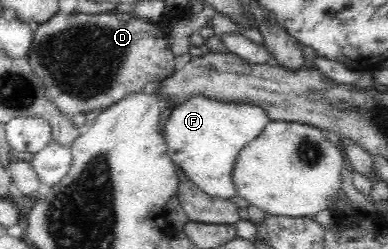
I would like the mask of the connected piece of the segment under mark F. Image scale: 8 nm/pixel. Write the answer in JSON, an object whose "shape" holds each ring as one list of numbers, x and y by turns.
{"shape":[[193,94,173,107,163,125,163,136,167,153,178,170,212,198,229,200,237,194,231,174,238,153,254,141,269,122,270,119,259,106]]}

